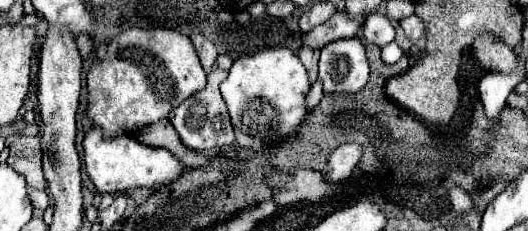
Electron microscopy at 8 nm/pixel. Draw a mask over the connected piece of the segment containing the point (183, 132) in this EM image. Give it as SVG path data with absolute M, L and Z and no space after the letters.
M215 68L207 74L207 86L193 94L191 98L187 98L183 102L183 106L177 106L171 110L169 114L169 122L175 126L179 138L183 140L183 144L195 152L201 150L213 150L213 148L221 148L227 144L235 142L235 134L233 134L233 126L231 126L231 118L225 106L225 100L219 92L219 84L227 78L227 72L221 68Z

